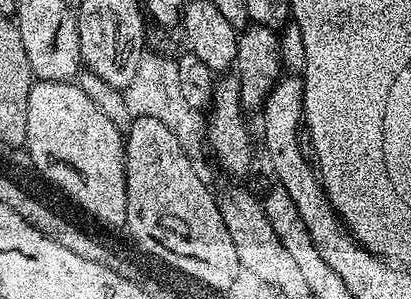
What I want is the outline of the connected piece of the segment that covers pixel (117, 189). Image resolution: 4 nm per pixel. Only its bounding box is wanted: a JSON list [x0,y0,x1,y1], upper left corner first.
[25,80,126,224]

